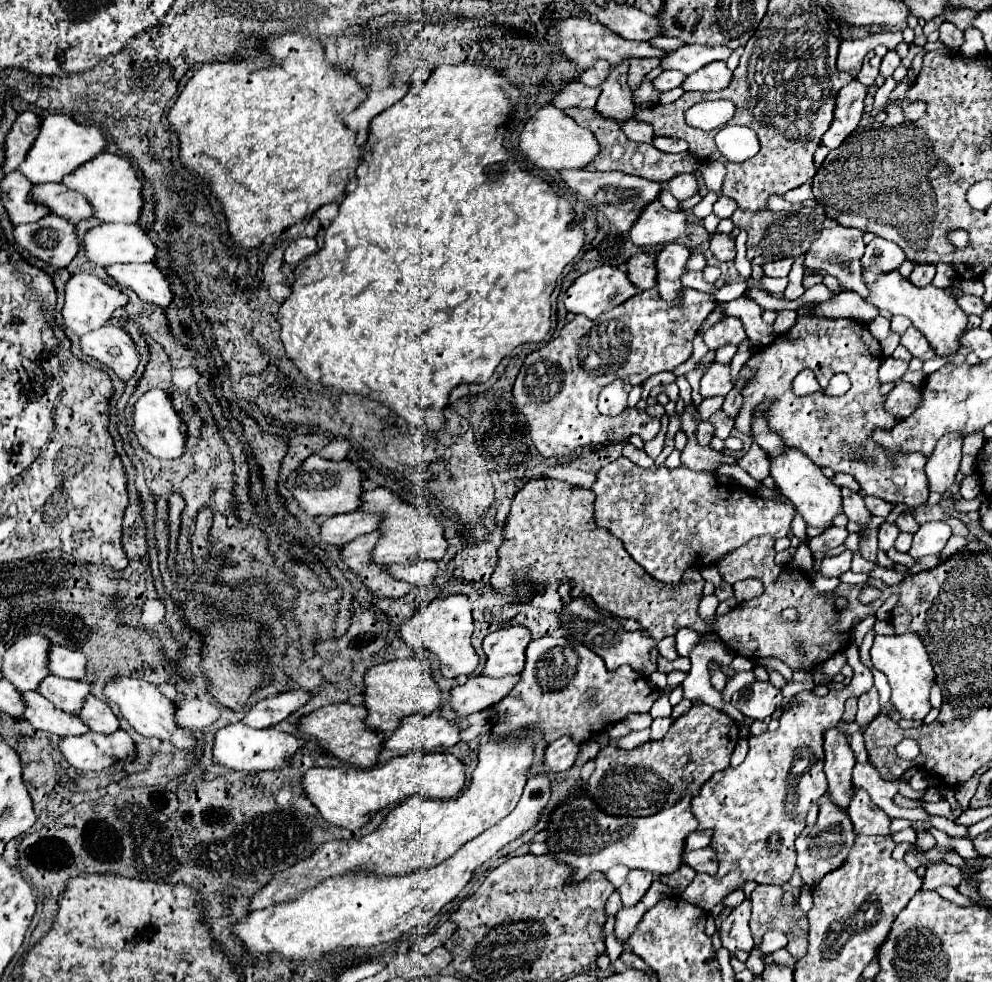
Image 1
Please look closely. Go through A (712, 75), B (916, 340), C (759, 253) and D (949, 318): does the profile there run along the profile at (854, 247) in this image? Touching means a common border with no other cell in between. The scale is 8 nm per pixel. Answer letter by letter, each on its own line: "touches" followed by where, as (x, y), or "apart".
A: apart
B: apart
C: touches (813, 241)
D: touches (868, 291)

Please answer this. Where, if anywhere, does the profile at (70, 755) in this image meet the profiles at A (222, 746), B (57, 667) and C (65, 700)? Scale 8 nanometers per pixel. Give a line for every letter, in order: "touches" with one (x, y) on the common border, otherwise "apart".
A: apart
B: apart
C: apart

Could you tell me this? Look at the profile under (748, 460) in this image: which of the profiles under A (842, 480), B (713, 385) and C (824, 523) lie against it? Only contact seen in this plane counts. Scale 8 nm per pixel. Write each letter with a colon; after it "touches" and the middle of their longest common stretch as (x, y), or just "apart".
A: apart
B: apart
C: touches (768, 453)

